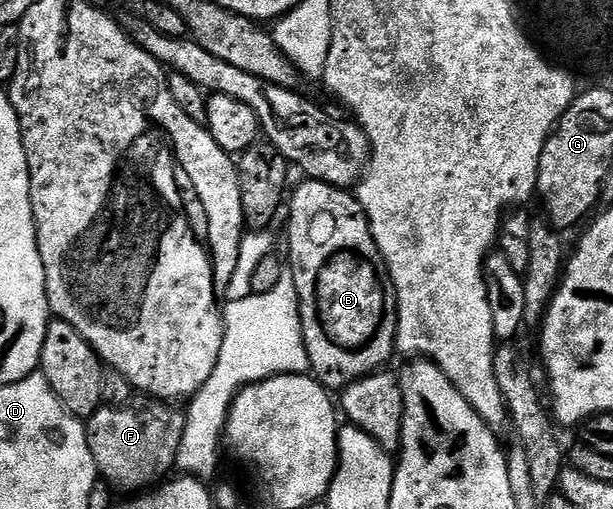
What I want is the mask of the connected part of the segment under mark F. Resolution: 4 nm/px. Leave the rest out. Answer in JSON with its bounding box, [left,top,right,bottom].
[85,393,185,492]

